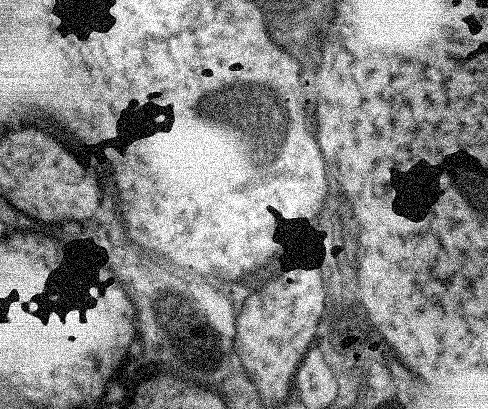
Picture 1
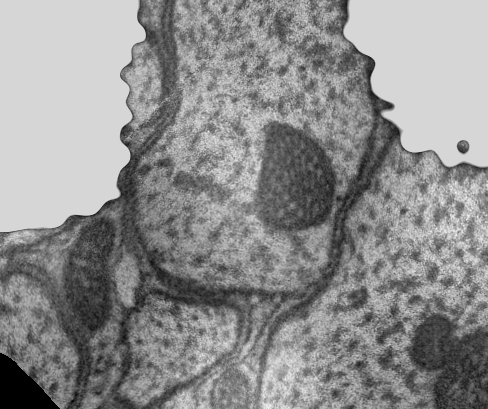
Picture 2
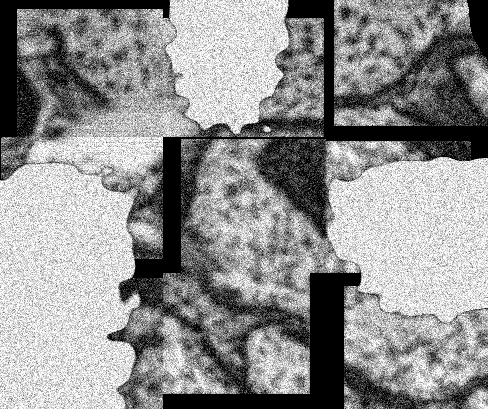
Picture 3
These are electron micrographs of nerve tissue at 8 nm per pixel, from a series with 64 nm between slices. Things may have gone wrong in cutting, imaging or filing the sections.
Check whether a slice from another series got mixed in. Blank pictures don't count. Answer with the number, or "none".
none

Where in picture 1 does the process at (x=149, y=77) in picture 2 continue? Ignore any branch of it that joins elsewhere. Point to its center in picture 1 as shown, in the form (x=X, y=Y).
(x=31, y=173)

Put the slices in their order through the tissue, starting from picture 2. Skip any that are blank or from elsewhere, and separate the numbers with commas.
2, 1, 3

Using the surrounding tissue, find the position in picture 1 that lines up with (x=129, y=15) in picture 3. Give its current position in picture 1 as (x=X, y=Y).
(x=470, y=306)

